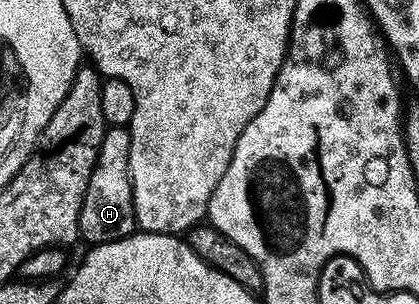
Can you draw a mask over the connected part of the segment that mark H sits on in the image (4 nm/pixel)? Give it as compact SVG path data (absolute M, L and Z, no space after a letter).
M109 127L106 128L103 135L103 143L99 143L99 155L95 159L95 167L91 171L91 180L87 183L87 195L83 195L83 207L79 211L79 227L81 228L79 237L82 242L86 241L86 246L92 247L102 245L104 241L114 241L115 239L123 239L130 237L132 233L138 232L137 220L135 219L135 199L133 198L133 184L131 183L131 171L129 170L129 160L131 159L131 135L128 128L125 127Z

